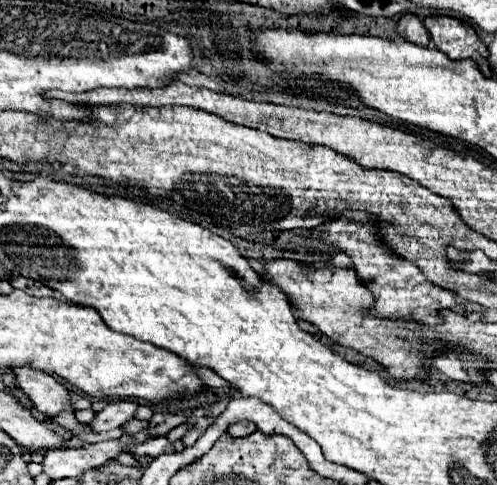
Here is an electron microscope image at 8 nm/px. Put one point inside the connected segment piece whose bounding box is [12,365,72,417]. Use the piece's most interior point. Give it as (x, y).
(48, 396)

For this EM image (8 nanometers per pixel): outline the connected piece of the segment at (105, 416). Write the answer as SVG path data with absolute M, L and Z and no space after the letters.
M110 401L102 411L96 413L94 421L90 423L90 427L96 431L96 433L102 433L102 431L112 431L116 427L122 427L128 419L134 417L134 411L136 411L136 403L132 401Z

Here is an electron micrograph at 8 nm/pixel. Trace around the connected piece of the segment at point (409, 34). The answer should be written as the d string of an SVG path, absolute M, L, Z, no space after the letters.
M412 13L402 15L396 29L398 29L398 33L400 33L406 41L410 41L410 43L416 43L416 45L420 45L420 47L426 47L426 45L430 43L430 37L428 37L428 31L426 31L422 19L418 19L418 17L412 15Z

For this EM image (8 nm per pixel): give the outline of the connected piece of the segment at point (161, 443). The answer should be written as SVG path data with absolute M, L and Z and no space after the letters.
M156 437L156 439L150 439L146 443L130 445L130 453L136 455L136 457L142 457L142 455L158 457L162 453L172 453L172 451L174 451L174 447L172 447L172 443L166 437Z

